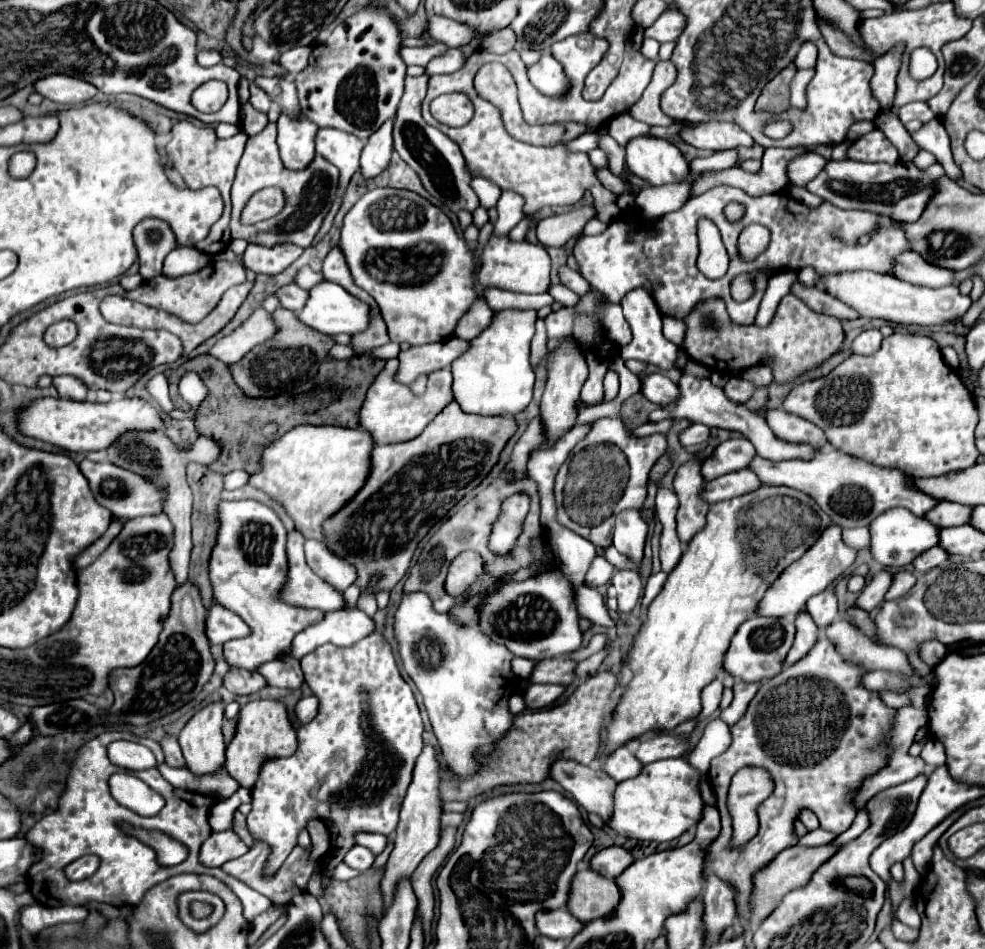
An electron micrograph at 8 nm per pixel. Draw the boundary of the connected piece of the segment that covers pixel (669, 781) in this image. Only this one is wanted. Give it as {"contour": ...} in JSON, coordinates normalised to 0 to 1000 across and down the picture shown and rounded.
{"contour":[[[692,798],[654,806],[648,819],[636,821],[625,827],[623,855],[615,869],[627,880],[650,886],[680,886],[690,882],[696,874],[711,865],[711,857],[715,850],[709,834],[711,819],[713,815]]]}

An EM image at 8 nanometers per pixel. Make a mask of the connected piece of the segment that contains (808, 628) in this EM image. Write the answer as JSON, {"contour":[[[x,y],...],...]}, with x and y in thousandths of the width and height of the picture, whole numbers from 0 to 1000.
{"contour":[[[820,644],[810,646],[810,650],[808,650],[808,673],[806,673],[806,680],[798,692],[798,701],[804,701],[812,692],[816,692],[816,688],[820,688],[820,684],[824,684],[828,673],[830,673],[830,665],[828,665],[828,659],[826,659],[822,646]]]}

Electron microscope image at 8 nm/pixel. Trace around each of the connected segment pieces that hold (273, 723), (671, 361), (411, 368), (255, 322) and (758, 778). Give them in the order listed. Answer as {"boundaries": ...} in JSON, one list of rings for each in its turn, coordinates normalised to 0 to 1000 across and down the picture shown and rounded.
{"boundaries":[[[[256,739],[246,743],[240,777],[229,787],[229,810],[250,831],[256,831],[270,802],[286,800],[301,791],[301,770],[292,760],[292,751],[286,739]]],[[[642,305],[642,307],[638,307],[634,311],[631,326],[634,326],[636,338],[640,340],[640,347],[642,347],[644,355],[642,355],[642,359],[638,364],[634,364],[629,368],[629,376],[634,380],[648,378],[648,380],[654,380],[654,383],[662,383],[662,385],[666,385],[668,389],[674,389],[674,391],[686,389],[688,366],[672,353],[672,332],[670,332],[662,311],[656,305]]],[[[457,355],[453,359],[445,361],[432,361],[424,366],[416,366],[414,370],[406,370],[404,374],[404,389],[400,393],[400,399],[408,406],[416,406],[426,393],[439,393],[451,387],[457,387],[457,380],[465,376],[465,372],[471,372],[475,368],[475,359]]],[[[260,326],[242,347],[234,351],[234,355],[223,357],[215,368],[213,374],[221,376],[227,383],[240,383],[248,376],[258,364],[268,361],[272,355],[280,351],[280,342],[274,336],[274,330],[268,326]]],[[[755,808],[743,821],[739,834],[739,855],[743,859],[743,895],[757,890],[770,878],[768,852],[782,839],[786,824],[780,812],[770,808]]]]}

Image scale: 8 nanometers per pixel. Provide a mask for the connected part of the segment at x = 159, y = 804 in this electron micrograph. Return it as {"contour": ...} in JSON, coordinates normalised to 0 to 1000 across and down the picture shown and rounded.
{"contour":[[[130,813],[114,817],[110,825],[114,840],[140,859],[158,859],[166,850],[166,842],[158,834],[152,834],[150,827]]]}

